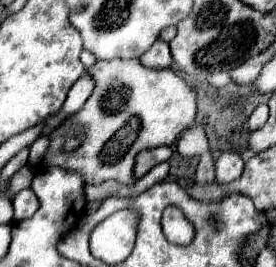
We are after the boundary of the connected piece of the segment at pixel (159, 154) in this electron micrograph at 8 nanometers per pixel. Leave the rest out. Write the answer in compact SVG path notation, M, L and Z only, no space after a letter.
M157 147L157 149L145 149L137 155L135 167L133 167L133 177L141 179L145 173L149 173L155 165L167 161L171 157L171 147Z

